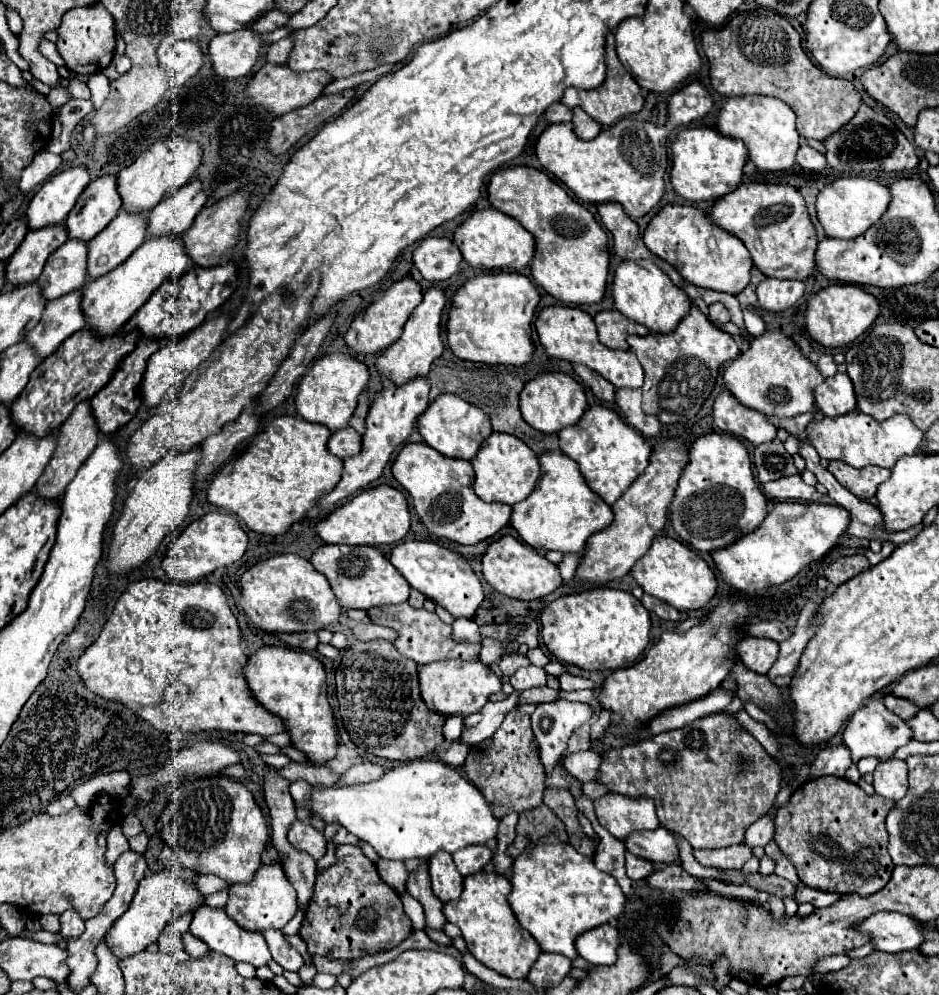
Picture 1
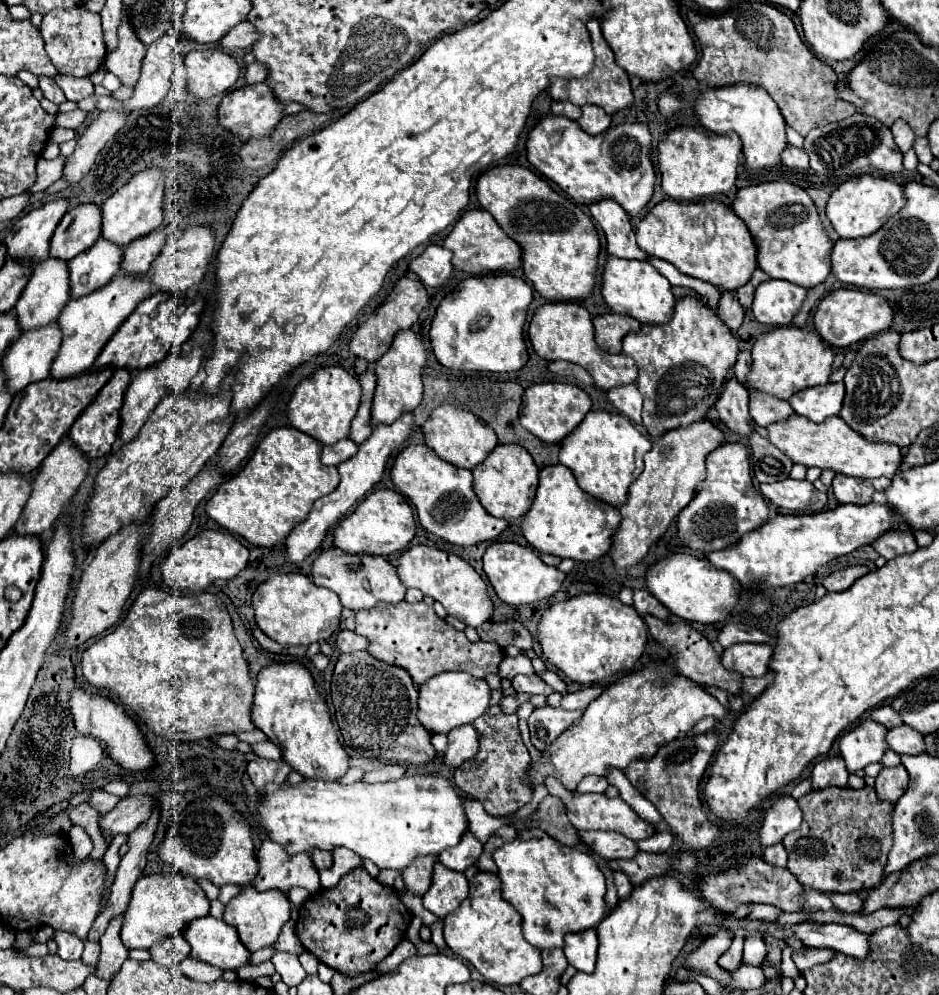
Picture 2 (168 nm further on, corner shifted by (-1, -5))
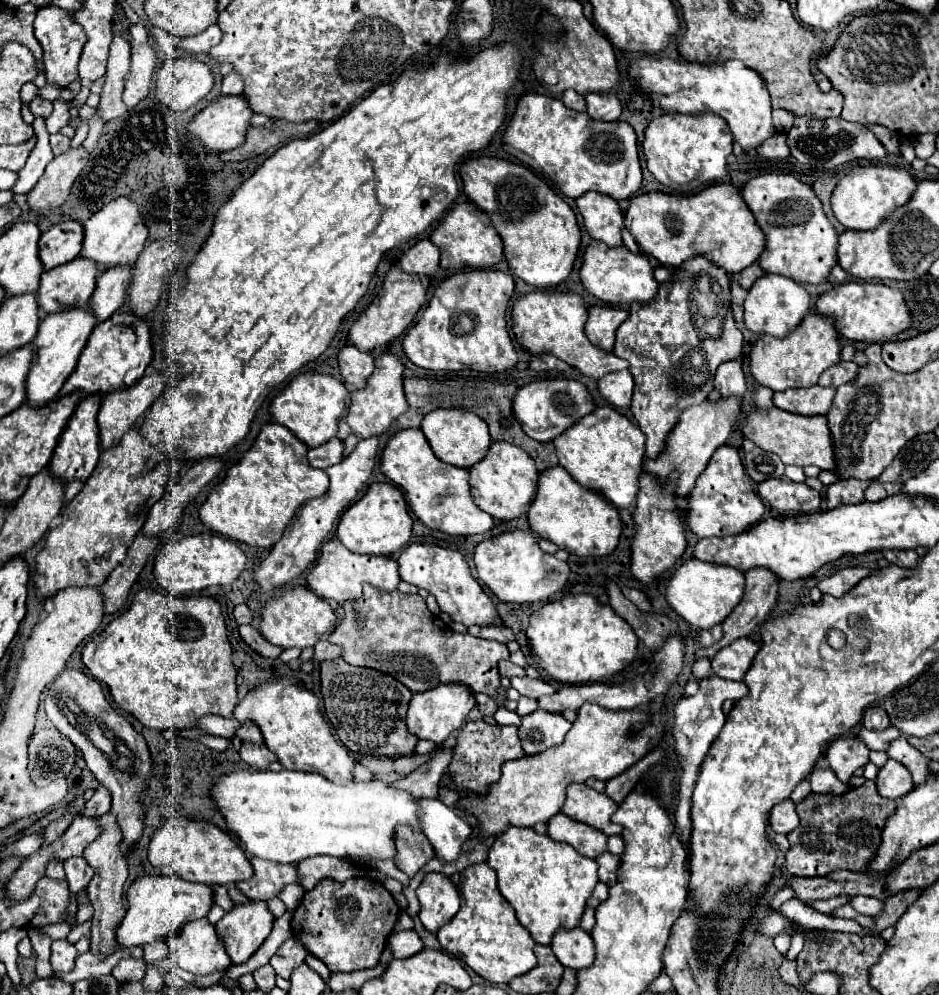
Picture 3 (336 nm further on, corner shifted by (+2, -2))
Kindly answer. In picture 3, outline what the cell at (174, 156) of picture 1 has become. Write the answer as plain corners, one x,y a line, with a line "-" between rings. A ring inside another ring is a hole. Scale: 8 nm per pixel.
120,196
104,204
98,212
94,212
84,222
84,248
80,254
86,258
92,258
102,268
118,266
118,264
132,264
144,250
146,240
148,240
148,228
142,222
136,202
132,198

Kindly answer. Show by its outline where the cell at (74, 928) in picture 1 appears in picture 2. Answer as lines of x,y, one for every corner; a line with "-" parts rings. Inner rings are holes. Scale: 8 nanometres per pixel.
57,931
55,933
55,943
57,943
57,955
63,957
65,961
75,961
81,959
83,953
83,941
71,933
65,931

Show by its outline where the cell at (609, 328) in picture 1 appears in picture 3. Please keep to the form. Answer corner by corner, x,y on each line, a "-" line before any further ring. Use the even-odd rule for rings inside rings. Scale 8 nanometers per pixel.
592,306
590,316
586,322
586,336
588,340
602,348
602,350
612,350
614,348
614,338
618,326
628,318
626,308
610,308
610,306

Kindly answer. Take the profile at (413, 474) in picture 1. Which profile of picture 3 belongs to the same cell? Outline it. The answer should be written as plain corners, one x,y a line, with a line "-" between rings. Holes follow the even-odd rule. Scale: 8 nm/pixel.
420,428
400,430
386,444
380,460
380,470
396,486
400,486
410,502
412,512
432,530
452,536
484,534
494,528
494,518
480,510
470,494
468,470
444,464
438,460

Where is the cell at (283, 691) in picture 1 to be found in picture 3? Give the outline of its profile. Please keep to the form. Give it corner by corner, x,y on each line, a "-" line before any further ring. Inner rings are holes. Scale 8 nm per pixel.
282,676
252,688
236,704
234,718
242,724
254,722
264,736
264,744
278,756
278,762
286,770
316,772
336,784
344,784
352,778
354,760
348,756
346,746
336,742
330,734
330,726
322,718
318,704
320,700
306,690
302,682
292,676

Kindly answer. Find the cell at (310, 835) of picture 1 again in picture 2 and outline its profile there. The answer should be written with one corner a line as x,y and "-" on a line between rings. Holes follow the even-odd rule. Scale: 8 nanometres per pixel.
265,839
257,853
257,863
259,873
253,881
253,887
257,891
279,889
281,893
289,895
291,887
303,887
309,893
321,889
319,873
307,853
291,857
281,845

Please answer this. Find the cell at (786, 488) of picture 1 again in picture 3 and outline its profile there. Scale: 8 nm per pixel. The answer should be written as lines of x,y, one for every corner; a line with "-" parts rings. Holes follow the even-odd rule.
770,478
758,484
758,494
780,514
816,512
820,508
820,494
808,484
798,484
782,478

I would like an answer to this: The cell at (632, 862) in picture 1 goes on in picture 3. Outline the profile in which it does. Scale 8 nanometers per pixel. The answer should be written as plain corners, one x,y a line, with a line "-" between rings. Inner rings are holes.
598,882
598,884
596,884
596,890
594,890
594,894
592,894
592,898
588,900
588,906
596,908
600,902
604,902
604,900
608,898
608,890
610,890
610,886
608,886
608,884

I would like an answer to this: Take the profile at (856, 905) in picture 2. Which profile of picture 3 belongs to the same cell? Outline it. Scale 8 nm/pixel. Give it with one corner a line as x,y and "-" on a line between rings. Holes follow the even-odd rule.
852,896
850,904
852,904
852,908
856,912
866,914
866,916
872,916
872,914
876,914
876,912
882,910
882,902
876,900
876,898
872,898
872,896

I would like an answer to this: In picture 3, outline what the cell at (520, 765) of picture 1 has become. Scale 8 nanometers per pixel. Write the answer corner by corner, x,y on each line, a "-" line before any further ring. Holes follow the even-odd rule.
484,720
466,722
466,726
458,734
456,752
450,762
450,776
458,790
468,790
472,794
488,794
488,788
500,778
500,768
508,760
522,758
524,750
520,746
518,728
516,726
500,726
500,724
486,724

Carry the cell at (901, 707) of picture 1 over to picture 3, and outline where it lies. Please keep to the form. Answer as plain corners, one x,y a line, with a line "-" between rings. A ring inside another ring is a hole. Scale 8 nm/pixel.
872,706
864,714
864,726
870,730
884,730
890,726
890,718
882,706

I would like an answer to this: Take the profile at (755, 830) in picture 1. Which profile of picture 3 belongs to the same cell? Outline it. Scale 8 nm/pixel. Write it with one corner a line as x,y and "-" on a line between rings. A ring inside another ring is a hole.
790,798
778,802
770,810
770,828
772,828
772,832
776,832
776,834
788,834
796,826
798,826
796,804

